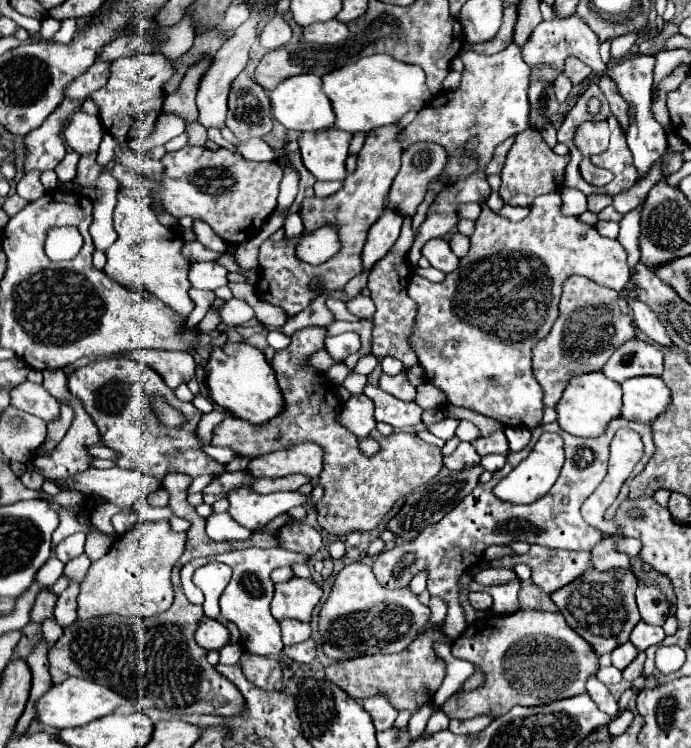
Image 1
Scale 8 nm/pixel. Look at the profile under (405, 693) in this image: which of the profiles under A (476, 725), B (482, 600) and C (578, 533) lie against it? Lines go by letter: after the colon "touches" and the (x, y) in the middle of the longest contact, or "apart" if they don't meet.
A: apart
B: apart
C: touches (444, 634)

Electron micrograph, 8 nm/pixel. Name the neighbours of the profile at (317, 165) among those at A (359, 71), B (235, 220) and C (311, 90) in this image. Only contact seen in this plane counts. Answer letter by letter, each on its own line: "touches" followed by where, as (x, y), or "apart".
A: touches (342, 130)
B: apart
C: touches (315, 131)

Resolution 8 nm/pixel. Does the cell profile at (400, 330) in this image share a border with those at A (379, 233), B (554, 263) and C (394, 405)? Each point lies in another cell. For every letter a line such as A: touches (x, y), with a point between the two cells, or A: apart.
A: touches (393, 244)
B: touches (415, 318)
C: apart

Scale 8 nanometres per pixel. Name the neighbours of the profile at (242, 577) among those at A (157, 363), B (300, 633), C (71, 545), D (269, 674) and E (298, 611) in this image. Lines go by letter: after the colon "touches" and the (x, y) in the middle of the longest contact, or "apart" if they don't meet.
A: apart
B: touches (281, 634)
C: apart
D: touches (256, 654)
E: touches (270, 603)

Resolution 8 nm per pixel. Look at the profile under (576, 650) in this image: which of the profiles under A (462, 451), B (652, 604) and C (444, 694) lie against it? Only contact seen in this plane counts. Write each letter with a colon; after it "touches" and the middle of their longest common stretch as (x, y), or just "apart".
A: apart
B: apart
C: touches (460, 658)

